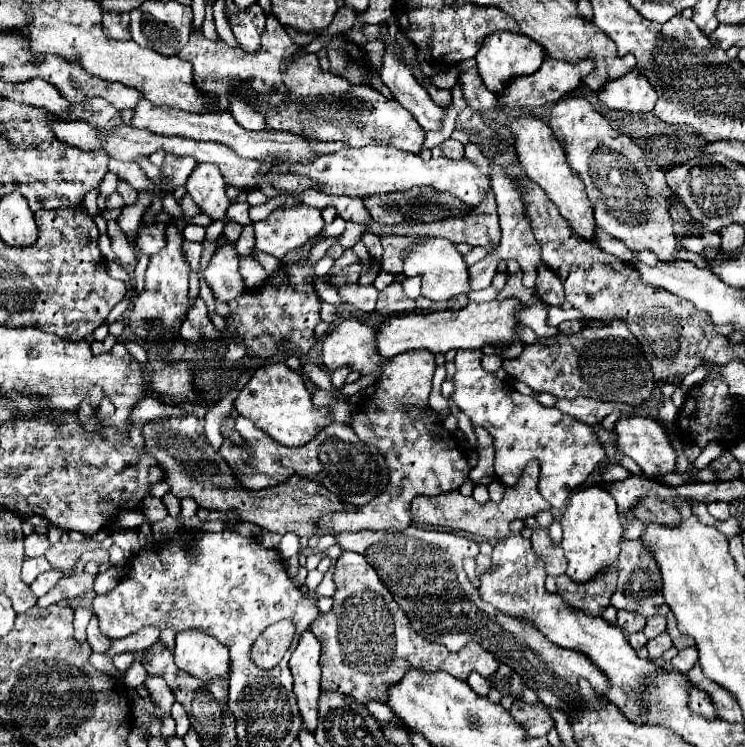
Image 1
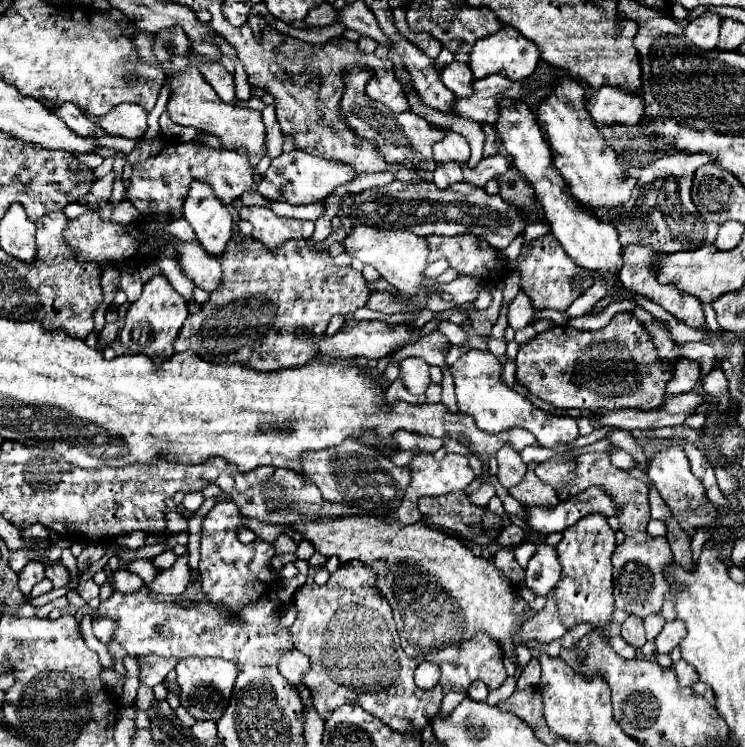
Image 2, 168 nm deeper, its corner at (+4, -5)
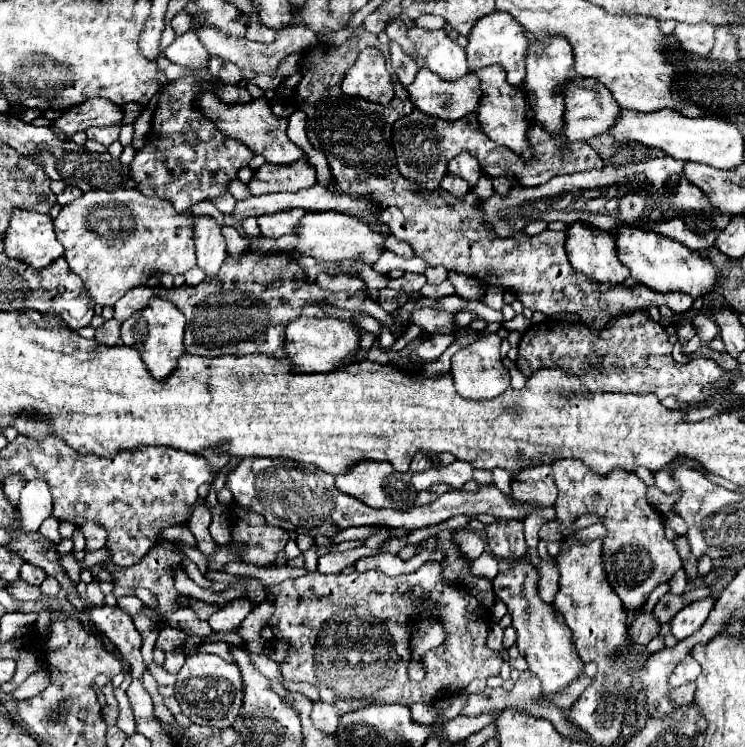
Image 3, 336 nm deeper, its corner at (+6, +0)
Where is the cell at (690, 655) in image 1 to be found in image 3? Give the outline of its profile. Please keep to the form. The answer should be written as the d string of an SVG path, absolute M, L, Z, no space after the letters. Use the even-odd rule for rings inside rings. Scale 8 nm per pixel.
M687 656L683 662L679 662L675 666L675 670L669 676L669 686L683 686L687 682L695 682L697 676L701 674L701 666L697 660L693 660L691 656Z

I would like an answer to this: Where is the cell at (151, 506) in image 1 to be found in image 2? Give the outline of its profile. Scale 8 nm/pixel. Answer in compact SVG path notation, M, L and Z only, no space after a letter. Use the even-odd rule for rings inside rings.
M171 509L165 511L165 521L167 521L167 533L169 535L177 535L181 531L187 531L187 519Z

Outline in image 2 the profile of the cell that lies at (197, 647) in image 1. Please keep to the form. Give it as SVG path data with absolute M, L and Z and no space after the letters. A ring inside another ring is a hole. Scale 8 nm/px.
M187 657L179 659L177 667L177 683L181 675L181 705L197 719L197 721L219 721L223 715L229 699L231 699L231 689L237 677L235 665L225 659L213 659L213 657ZM205 687L205 689L199 689Z

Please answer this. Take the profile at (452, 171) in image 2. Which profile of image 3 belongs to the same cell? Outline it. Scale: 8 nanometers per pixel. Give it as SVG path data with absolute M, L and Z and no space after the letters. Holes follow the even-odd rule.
M447 174L447 176L443 178L441 188L443 188L445 192L449 192L455 200L463 200L463 198L469 194L469 186L467 186L467 182L465 182L463 178L459 178L459 176L451 176L451 174Z

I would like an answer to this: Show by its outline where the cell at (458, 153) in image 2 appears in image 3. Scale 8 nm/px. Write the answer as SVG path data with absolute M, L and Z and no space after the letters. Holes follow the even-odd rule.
M463 152L457 158L453 158L449 162L449 172L453 176L463 176L463 180L467 180L467 184L471 188L475 188L475 184L481 178L481 166L479 166L479 162L469 152Z

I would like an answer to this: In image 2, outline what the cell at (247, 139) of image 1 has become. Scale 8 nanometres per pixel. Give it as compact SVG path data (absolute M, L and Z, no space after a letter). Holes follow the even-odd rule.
M117 105L99 119L99 127L109 135L141 139L147 129L147 113L139 105Z

